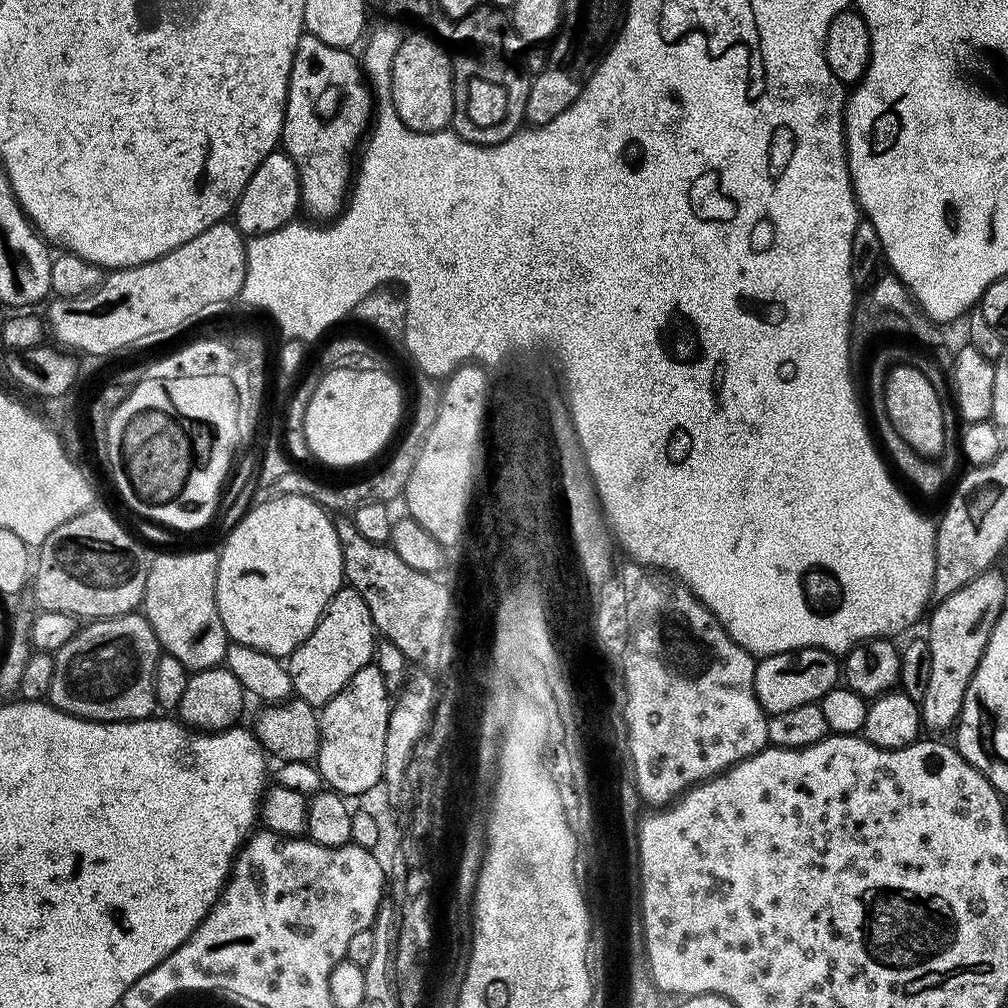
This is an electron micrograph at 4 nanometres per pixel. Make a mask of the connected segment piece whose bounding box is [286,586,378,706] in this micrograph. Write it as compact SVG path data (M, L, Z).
M347 586L340 587L330 598L330 602L326 606L322 618L314 626L314 630L310 630L307 638L292 651L291 656L287 657L286 667L292 679L293 693L313 706L328 704L330 698L334 698L334 694L343 690L346 682L350 682L350 678L354 678L354 674L358 674L358 670L373 663L372 651L376 648L376 640L378 641L378 633L370 618L370 606L366 606L362 594L358 594L358 590Z

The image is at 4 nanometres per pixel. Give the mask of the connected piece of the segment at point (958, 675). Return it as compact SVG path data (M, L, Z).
M996 570L983 572L978 578L974 578L962 590L954 590L944 600L939 601L931 609L928 620L928 633L926 639L930 646L930 683L926 685L924 699L919 701L920 719L923 727L928 728L929 733L942 734L946 728L951 729L959 721L962 702L966 698L966 690L970 686L970 678L974 678L974 670L978 670L978 662L986 650L986 642L992 633L992 627L996 617L1000 615L1004 604L1004 580L996 573Z

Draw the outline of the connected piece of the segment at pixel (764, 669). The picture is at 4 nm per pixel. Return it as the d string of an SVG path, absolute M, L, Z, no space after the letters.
M799 648L757 659L754 690L767 715L786 713L797 706L819 702L832 688L837 687L841 672L842 664L837 653L821 648Z

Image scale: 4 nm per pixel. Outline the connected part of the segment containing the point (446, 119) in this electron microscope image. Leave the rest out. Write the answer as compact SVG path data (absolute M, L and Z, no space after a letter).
M424 32L405 35L398 46L398 54L394 54L391 102L398 118L411 132L445 131L452 123L454 110L449 49Z

